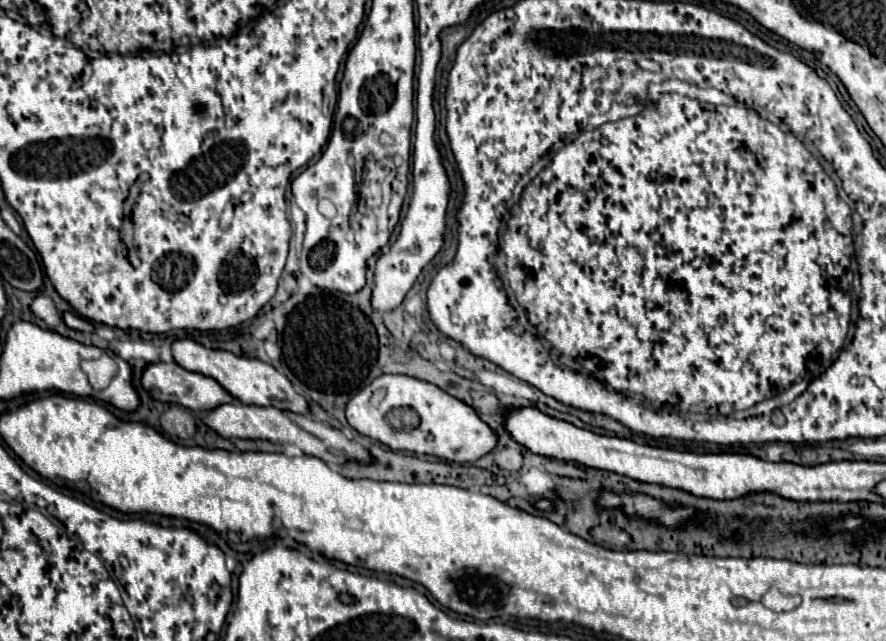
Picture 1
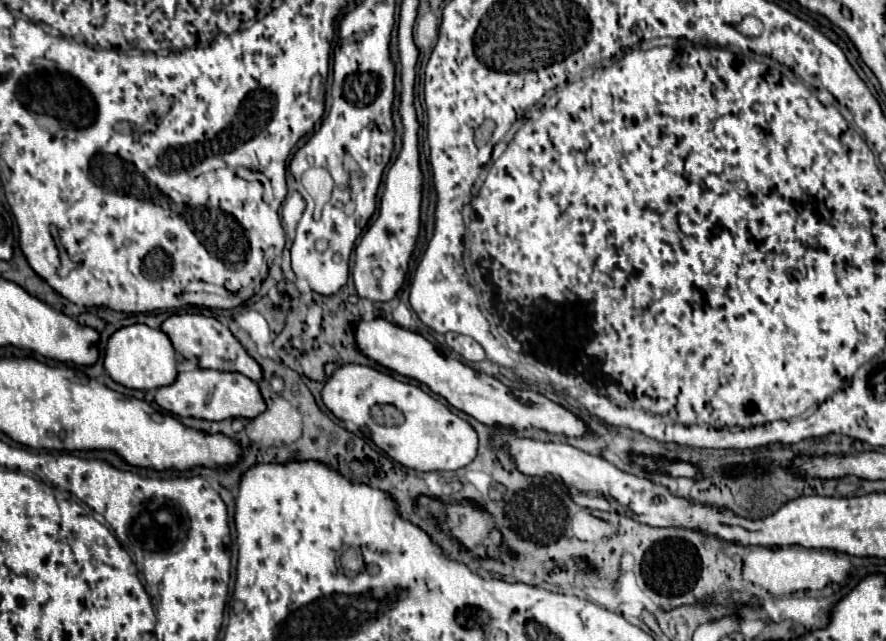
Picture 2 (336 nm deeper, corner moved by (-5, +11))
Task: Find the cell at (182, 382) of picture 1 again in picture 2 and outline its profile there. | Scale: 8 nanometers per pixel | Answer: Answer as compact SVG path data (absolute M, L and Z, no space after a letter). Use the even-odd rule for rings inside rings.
M133 324L133 326L117 330L109 338L107 352L105 352L105 370L115 382L119 382L127 388L157 390L157 388L173 384L177 380L175 348L165 332L153 330L145 324Z

